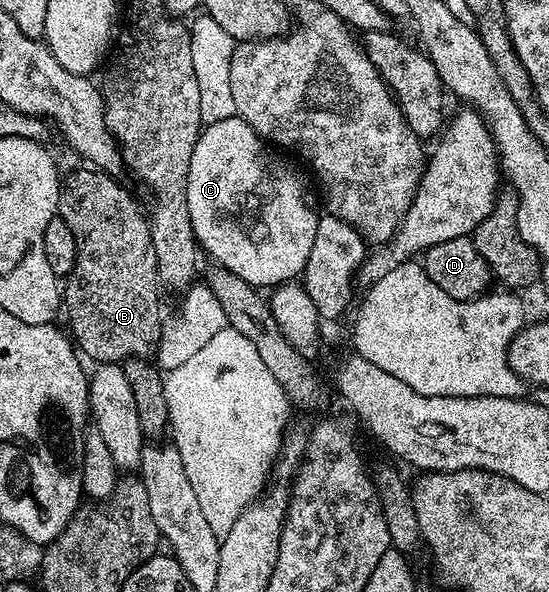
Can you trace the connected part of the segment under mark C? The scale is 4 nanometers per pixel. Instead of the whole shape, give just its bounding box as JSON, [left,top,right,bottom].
[187,114,319,290]

